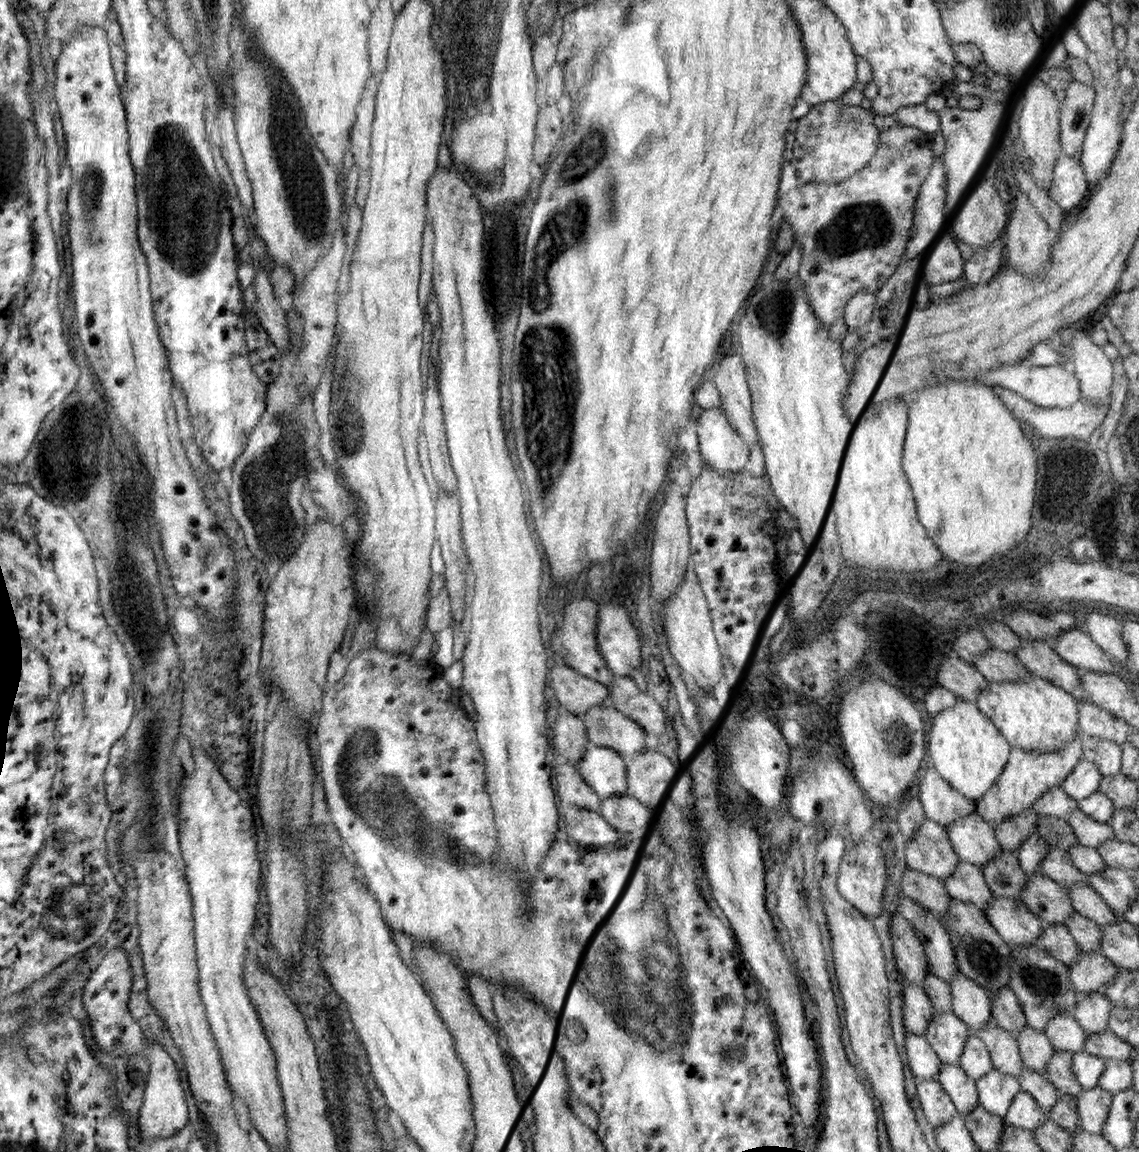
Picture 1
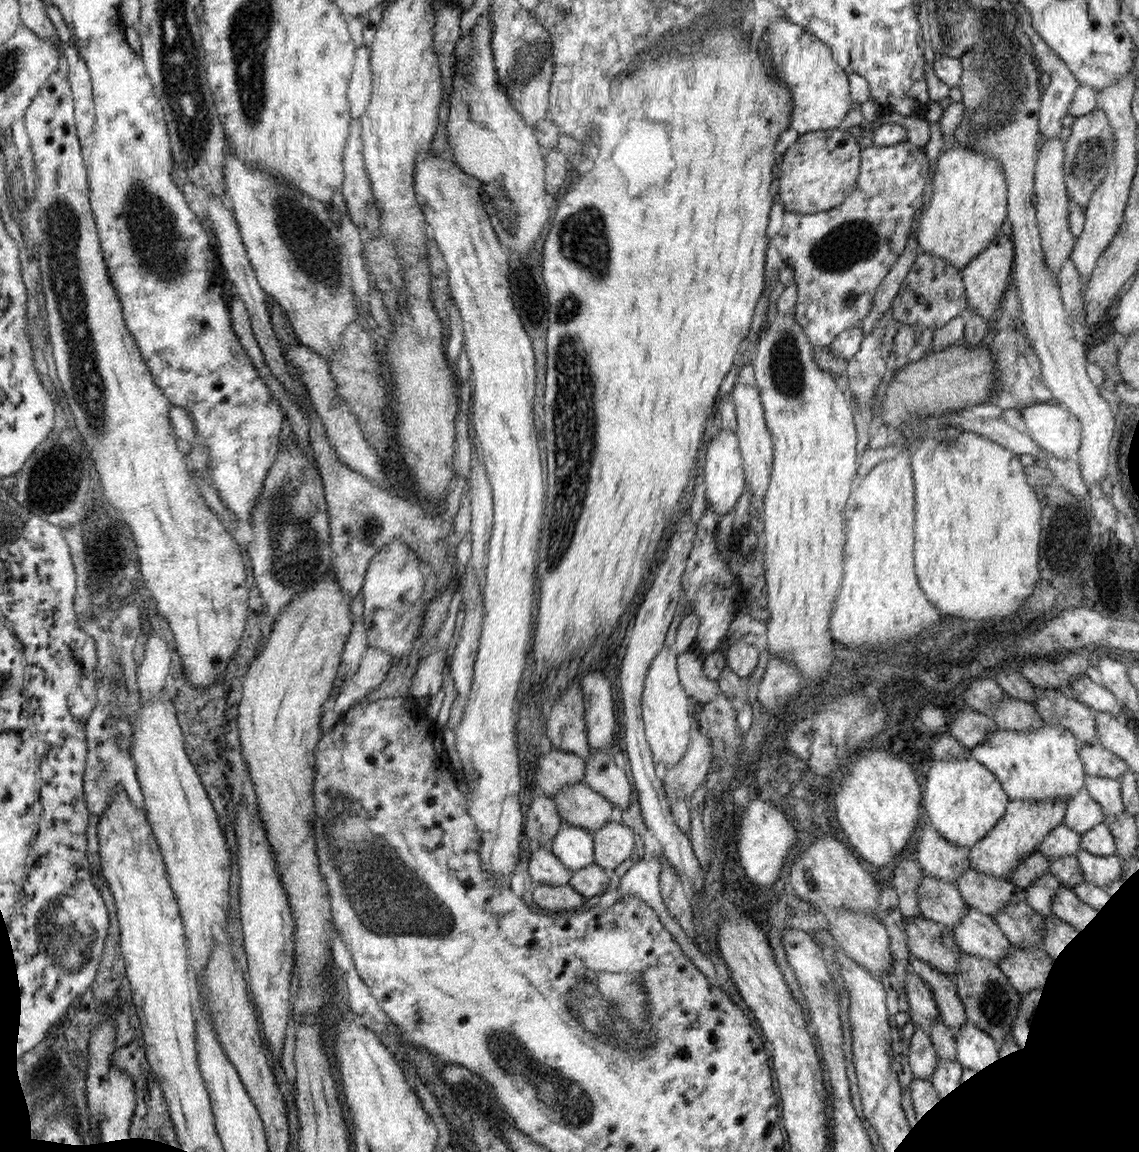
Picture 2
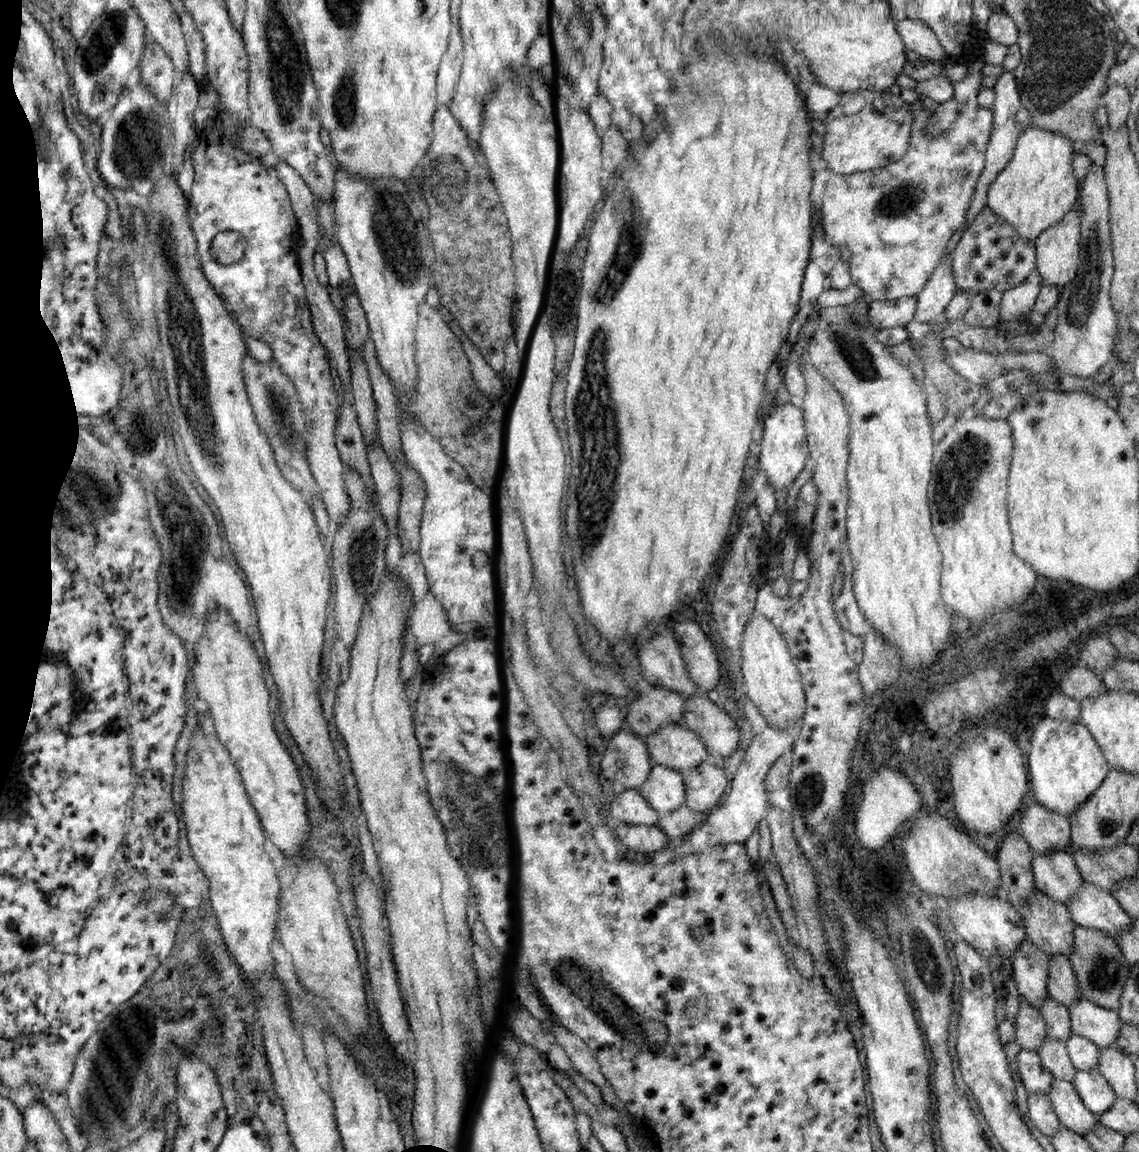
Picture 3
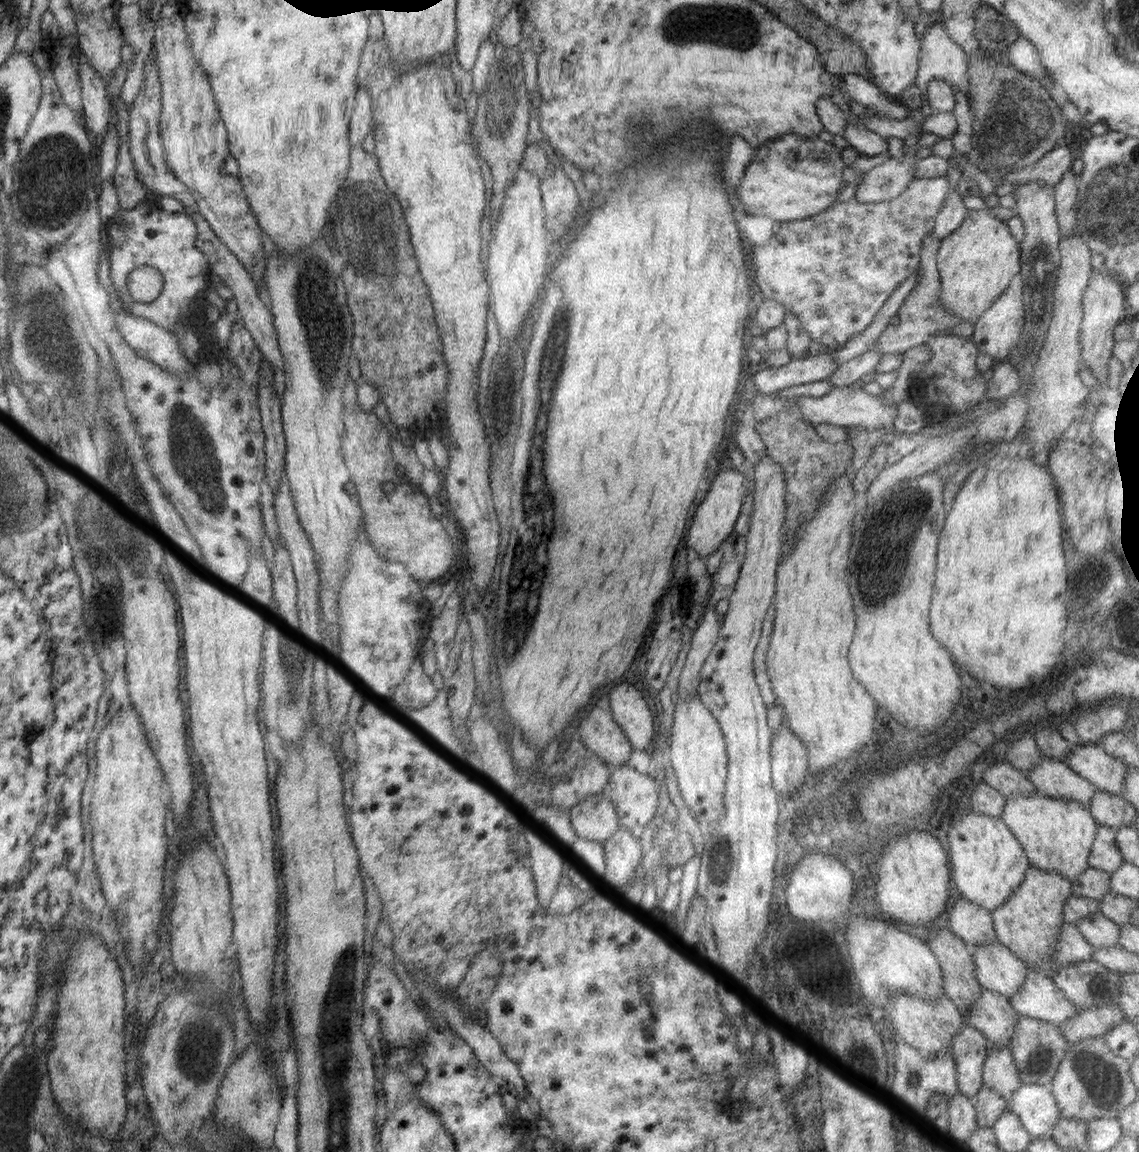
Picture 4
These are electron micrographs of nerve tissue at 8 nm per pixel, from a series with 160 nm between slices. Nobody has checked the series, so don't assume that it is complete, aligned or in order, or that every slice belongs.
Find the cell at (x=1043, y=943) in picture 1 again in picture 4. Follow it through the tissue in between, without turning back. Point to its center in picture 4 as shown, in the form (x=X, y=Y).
(x=1124, y=1039)

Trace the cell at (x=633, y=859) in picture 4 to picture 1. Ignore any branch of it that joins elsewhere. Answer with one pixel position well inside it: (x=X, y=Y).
(x=652, y=777)

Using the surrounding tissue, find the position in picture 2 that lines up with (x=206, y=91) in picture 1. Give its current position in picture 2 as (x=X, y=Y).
(x=173, y=120)

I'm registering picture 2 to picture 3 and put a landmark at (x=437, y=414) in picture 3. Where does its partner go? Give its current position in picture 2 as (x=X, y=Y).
(x=391, y=440)

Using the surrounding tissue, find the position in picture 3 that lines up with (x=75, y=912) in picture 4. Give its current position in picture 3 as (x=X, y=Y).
(x=171, y=881)

